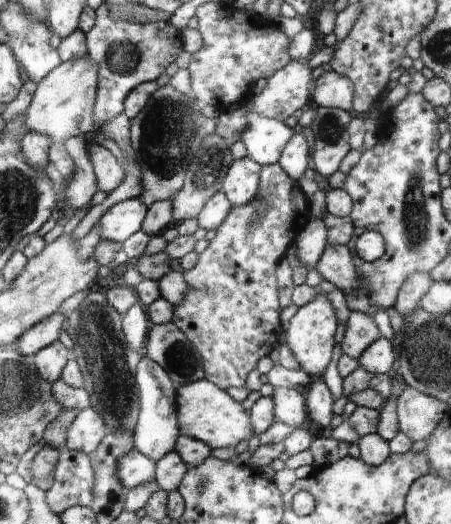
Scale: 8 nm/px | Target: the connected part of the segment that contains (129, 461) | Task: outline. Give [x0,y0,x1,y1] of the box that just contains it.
[117,449,156,490]

